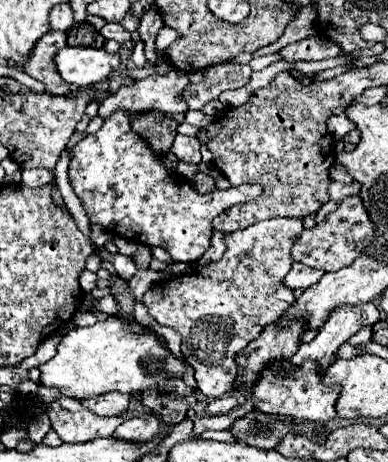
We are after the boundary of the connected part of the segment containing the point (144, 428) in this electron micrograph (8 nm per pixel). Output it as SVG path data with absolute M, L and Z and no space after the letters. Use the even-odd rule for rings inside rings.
M145 413L141 417L133 417L133 419L123 421L117 427L117 431L113 433L113 437L129 439L129 441L149 441L159 431L161 431L161 421L157 421L157 417L153 417L151 413Z

